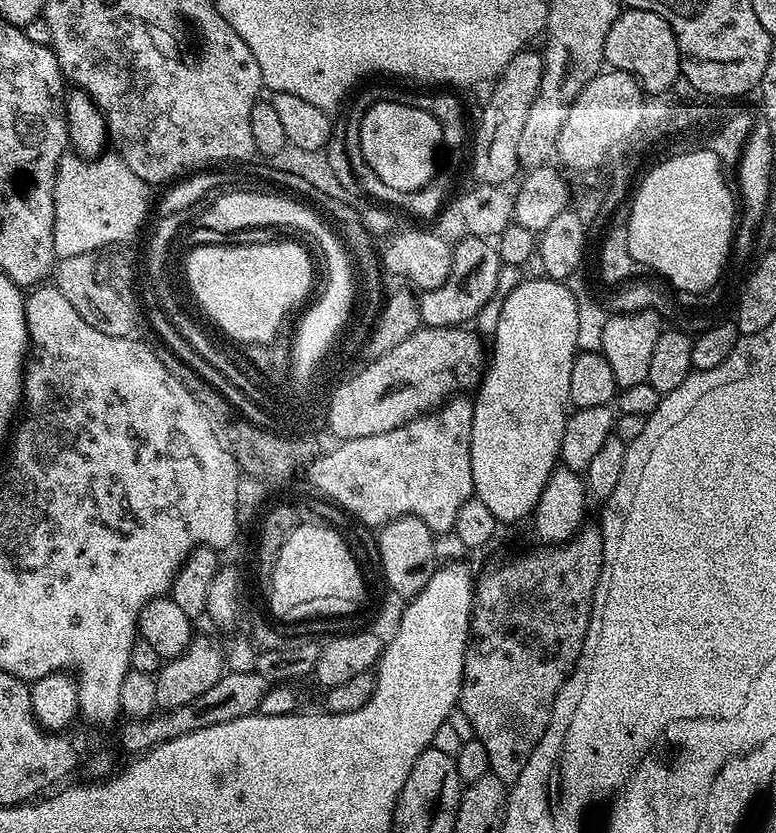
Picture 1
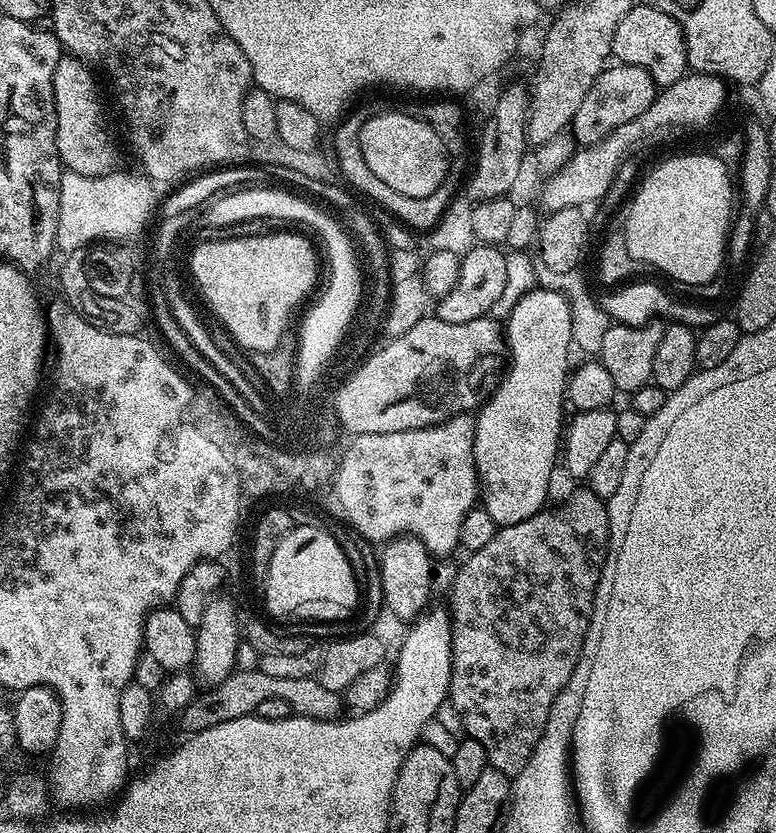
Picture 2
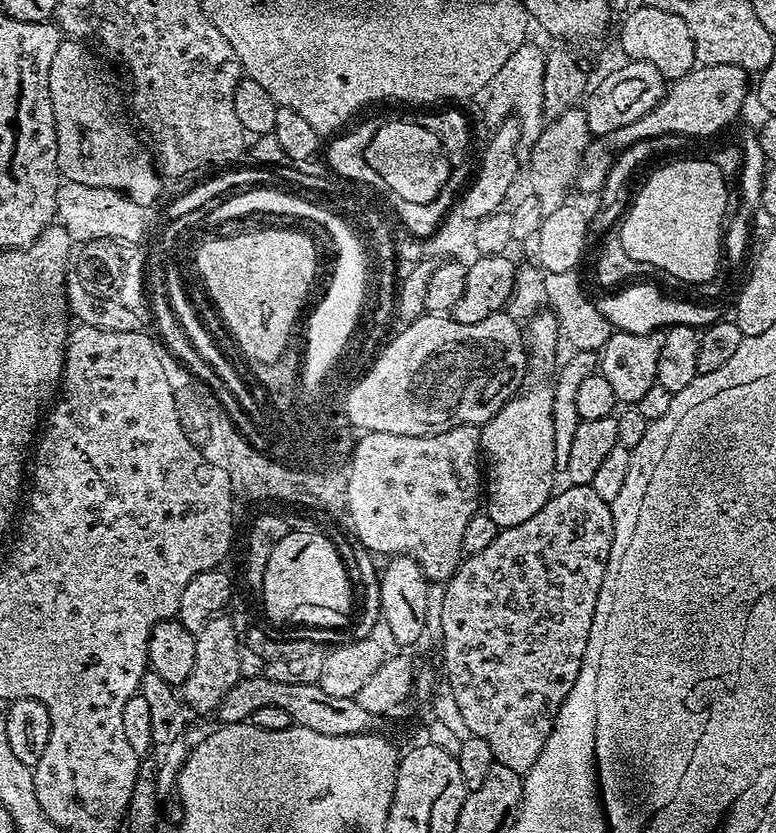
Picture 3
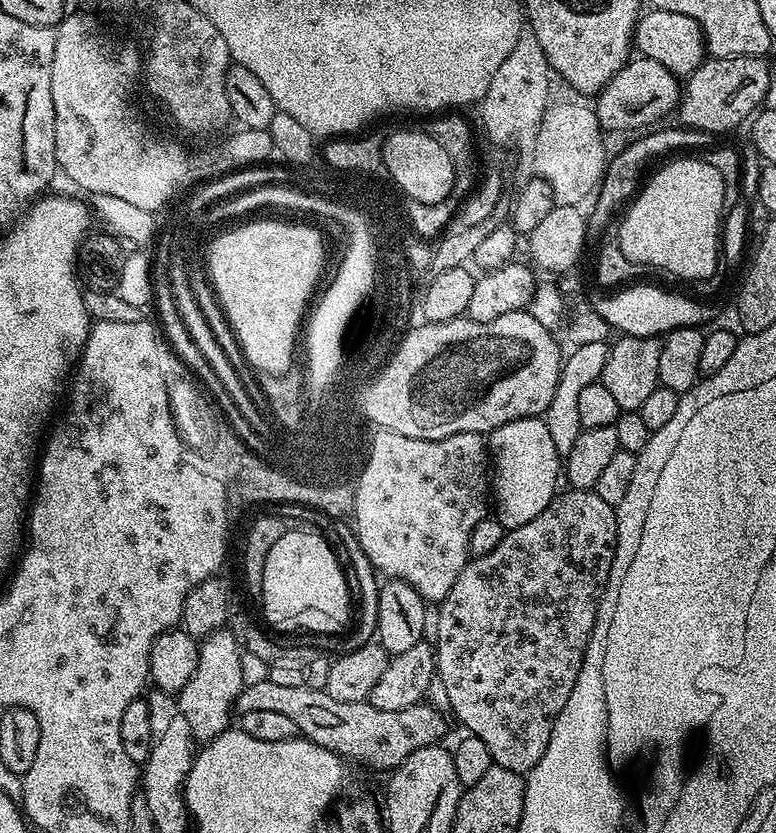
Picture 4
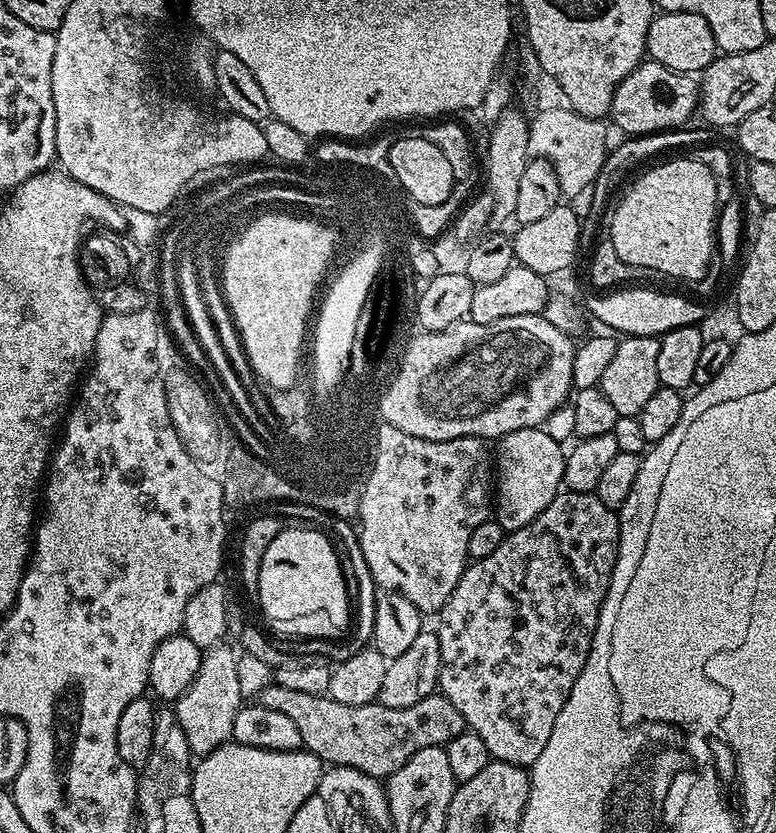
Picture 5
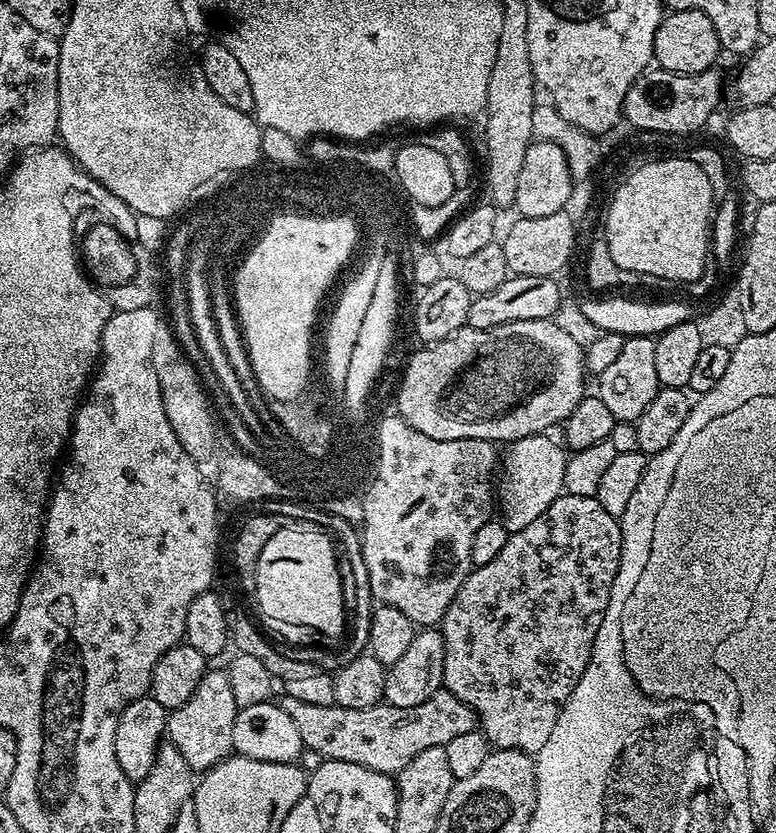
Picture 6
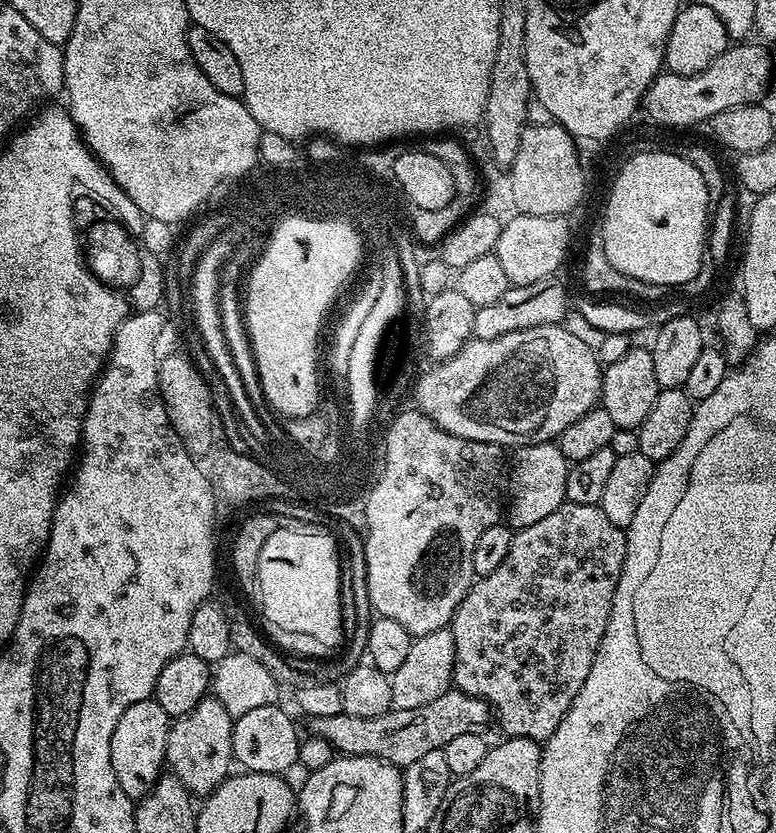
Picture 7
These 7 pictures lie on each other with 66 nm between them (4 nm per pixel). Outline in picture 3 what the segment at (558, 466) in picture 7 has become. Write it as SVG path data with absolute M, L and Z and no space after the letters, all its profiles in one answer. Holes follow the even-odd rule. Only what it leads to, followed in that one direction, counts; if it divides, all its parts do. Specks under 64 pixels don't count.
M540 380L523 389L519 394L507 400L490 422L480 428L480 450L483 463L486 465L486 511L499 528L518 526L518 522L526 522L526 518L534 518L542 506L554 494L552 483L558 479L555 470L553 413L553 385L547 380Z

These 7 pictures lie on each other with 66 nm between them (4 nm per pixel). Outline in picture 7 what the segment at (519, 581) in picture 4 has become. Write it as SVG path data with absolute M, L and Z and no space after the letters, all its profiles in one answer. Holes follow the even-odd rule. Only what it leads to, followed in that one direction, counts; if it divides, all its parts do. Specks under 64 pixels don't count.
M565 503L554 510L554 514L549 514L547 518L542 518L539 522L534 522L534 526L513 531L510 550L506 553L506 558L502 558L502 563L490 574L473 579L470 590L466 598L458 606L454 614L450 631L454 642L454 670L452 671L452 683L459 691L470 694L474 698L482 698L492 707L495 719L500 720L500 728L504 731L505 737L530 738L537 742L547 742L552 737L554 730L558 730L558 722L570 710L578 690L582 690L582 682L586 682L586 674L590 674L590 666L594 666L594 658L598 654L598 646L608 629L608 619L610 610L614 602L614 590L618 586L618 578L622 574L622 566L626 558L626 546L628 537L625 529L614 526L610 518L601 510L599 504L570 504Z

